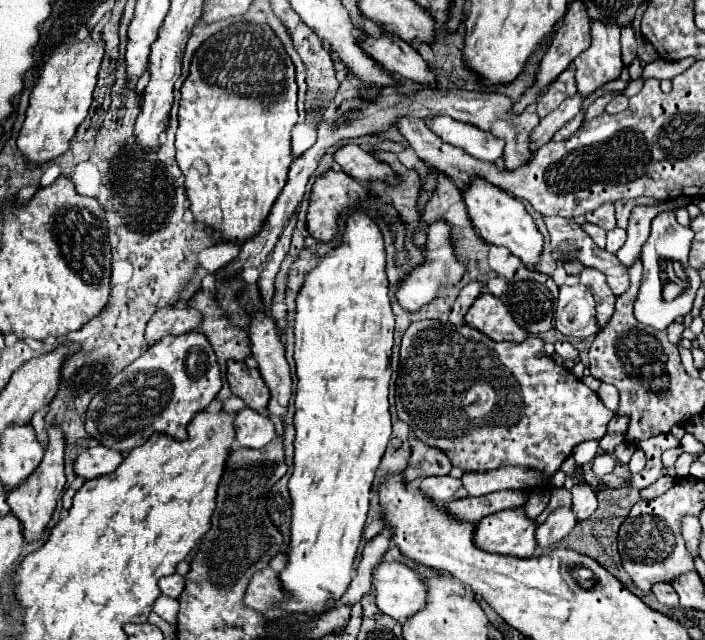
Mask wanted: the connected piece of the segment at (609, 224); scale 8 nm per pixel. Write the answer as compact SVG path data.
M606 203L606 205L600 205L596 211L588 211L588 215L584 215L586 221L610 231L616 227L616 217L614 217L614 205L612 203Z

